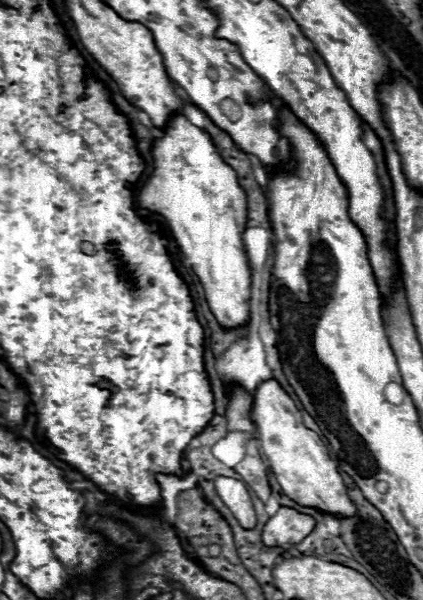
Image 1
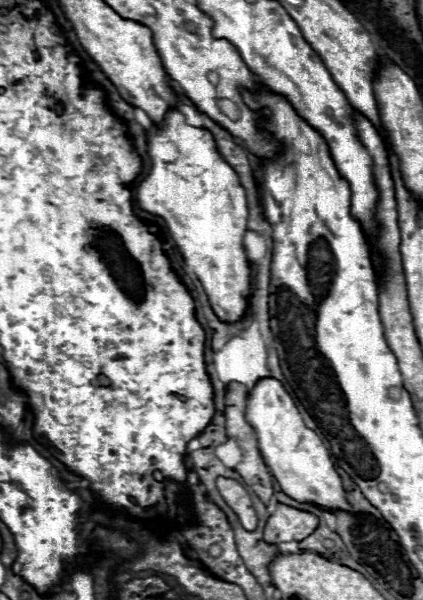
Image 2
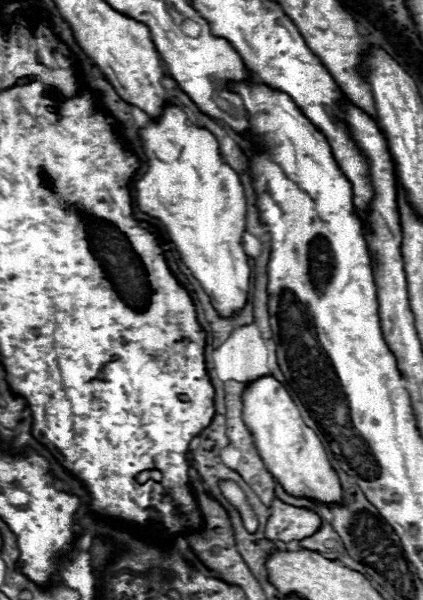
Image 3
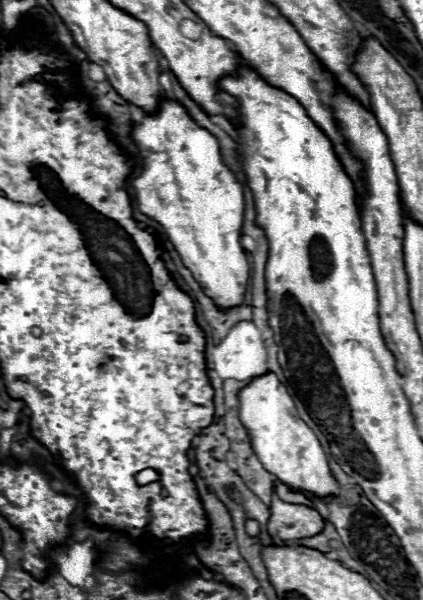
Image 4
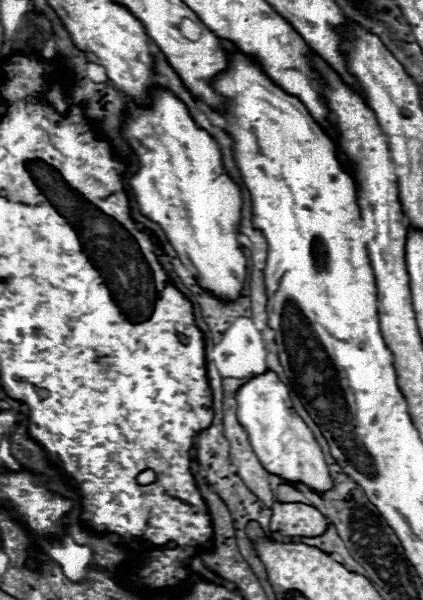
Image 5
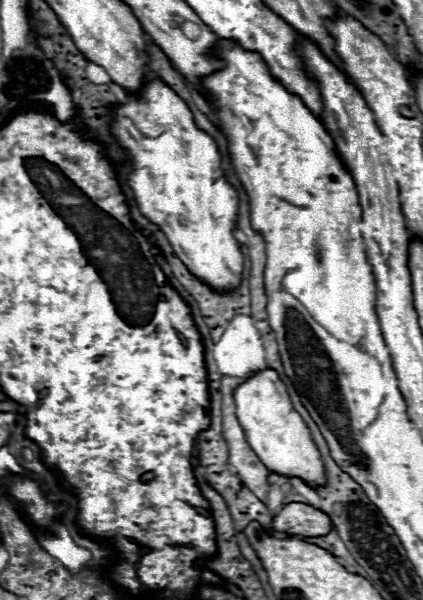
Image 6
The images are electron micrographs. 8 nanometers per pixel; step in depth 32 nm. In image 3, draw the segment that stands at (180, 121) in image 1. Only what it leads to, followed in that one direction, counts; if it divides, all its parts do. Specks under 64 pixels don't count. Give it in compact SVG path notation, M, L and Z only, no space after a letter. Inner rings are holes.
M174 104L166 106L160 120L152 120L150 126L142 128L140 136L144 142L144 154L148 158L148 170L134 184L138 208L162 220L170 240L176 244L176 250L182 256L182 262L202 284L214 310L222 318L238 314L248 302L250 288L250 262L242 248L242 236L246 230L246 196L238 174L222 160L216 138L206 128L188 124L186 114Z

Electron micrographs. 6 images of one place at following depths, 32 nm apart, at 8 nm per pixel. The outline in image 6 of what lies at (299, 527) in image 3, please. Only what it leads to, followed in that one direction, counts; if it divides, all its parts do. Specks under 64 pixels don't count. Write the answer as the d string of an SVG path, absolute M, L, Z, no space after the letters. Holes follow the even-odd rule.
M292 502L284 506L272 520L272 530L284 532L286 536L310 538L310 536L328 534L330 528L332 528L332 522L324 512L300 502Z

